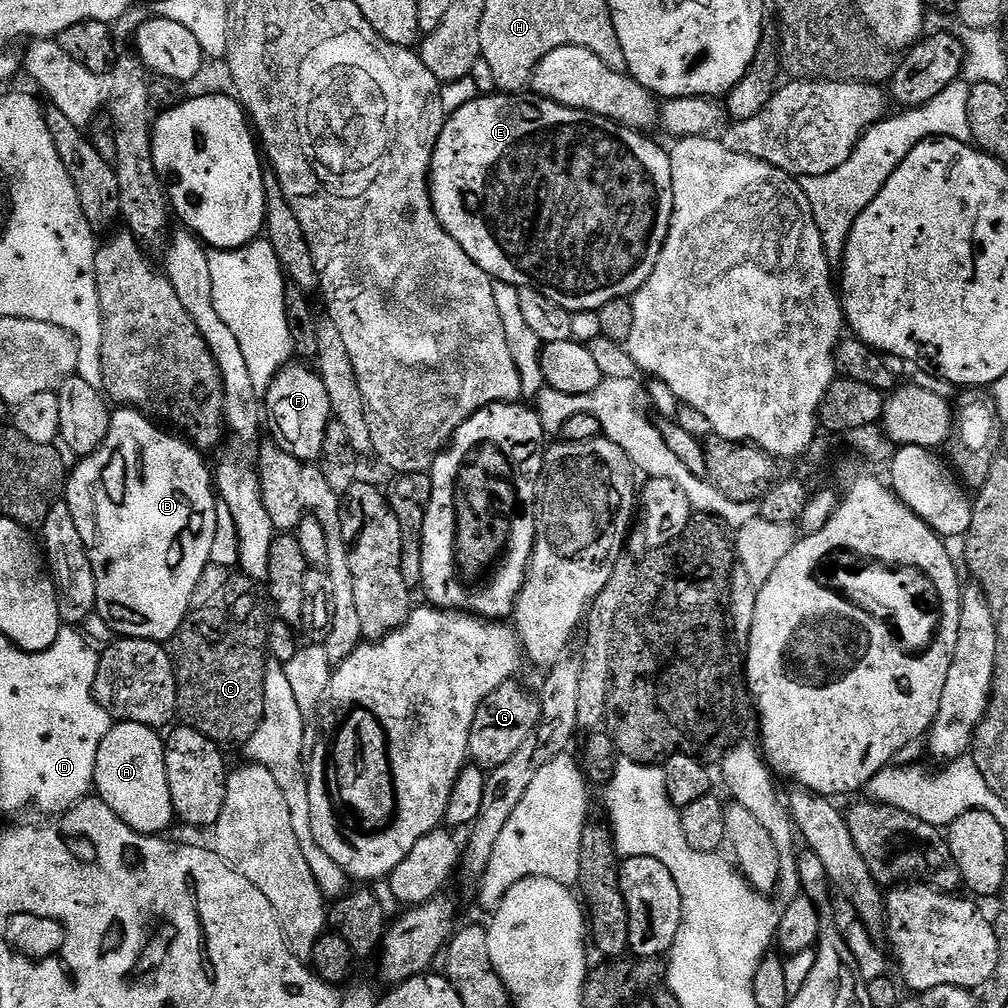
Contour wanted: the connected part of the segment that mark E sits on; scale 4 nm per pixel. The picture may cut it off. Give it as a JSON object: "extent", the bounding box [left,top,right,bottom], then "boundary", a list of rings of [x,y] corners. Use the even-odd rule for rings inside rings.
{"extent":[430,94,674,314],"boundary":[[[481,94],[476,97],[474,102],[466,102],[466,106],[462,106],[462,110],[451,113],[445,119],[444,129],[436,143],[436,149],[432,155],[432,171],[430,173],[430,187],[432,189],[432,205],[436,211],[436,217],[440,220],[441,226],[450,234],[450,238],[454,238],[454,242],[458,242],[458,246],[462,246],[462,250],[466,250],[466,254],[470,254],[470,258],[486,275],[491,276],[493,281],[499,282],[501,285],[513,284],[513,289],[536,288],[546,298],[550,298],[550,302],[554,302],[558,306],[562,306],[570,313],[579,314],[579,312],[589,312],[595,314],[599,312],[602,306],[606,306],[606,302],[614,302],[621,298],[628,298],[635,294],[640,287],[648,281],[650,274],[654,274],[654,266],[658,262],[658,258],[662,254],[662,246],[668,237],[670,230],[670,222],[672,221],[672,211],[674,210],[674,190],[672,189],[672,158],[667,147],[659,148],[652,140],[647,140],[647,135],[641,134],[639,131],[631,128],[624,128],[620,124],[616,124],[612,120],[607,120],[601,116],[595,116],[589,112],[582,110],[574,110],[573,108],[564,108],[561,104],[556,104],[552,100],[543,98],[531,98],[527,100],[524,94]]]}

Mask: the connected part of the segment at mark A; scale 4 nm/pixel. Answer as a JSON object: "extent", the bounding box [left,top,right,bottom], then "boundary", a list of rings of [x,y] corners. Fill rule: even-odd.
{"extent":[95,721,175,835],"boundary":[[[119,721],[99,747],[98,762],[95,763],[95,791],[99,799],[140,835],[161,835],[175,819],[166,778],[164,745],[157,729],[141,723]]]}

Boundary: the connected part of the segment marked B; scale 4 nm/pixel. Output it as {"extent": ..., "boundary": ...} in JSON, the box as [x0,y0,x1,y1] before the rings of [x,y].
{"extent":[66,407,218,642],"boundary":[[[117,407],[111,413],[108,421],[108,433],[89,456],[79,461],[76,469],[71,469],[66,480],[66,503],[72,517],[74,526],[78,526],[78,534],[82,534],[82,542],[88,551],[88,557],[94,570],[96,579],[96,612],[110,627],[116,631],[115,635],[120,638],[142,638],[143,640],[158,640],[168,642],[175,637],[176,631],[182,626],[191,609],[191,595],[200,585],[200,579],[209,571],[212,551],[214,550],[214,530],[218,526],[218,492],[214,487],[214,472],[204,461],[205,453],[195,444],[165,430],[159,423],[153,422],[142,412],[135,408]]]}

